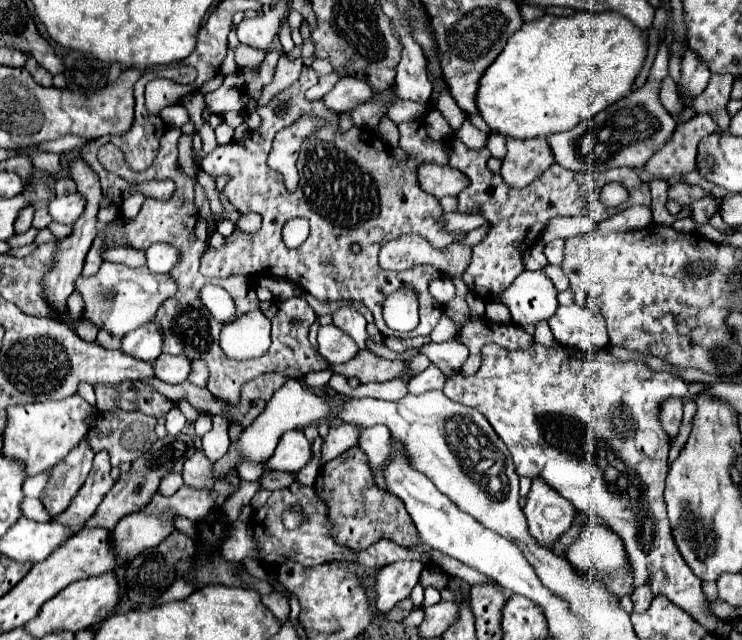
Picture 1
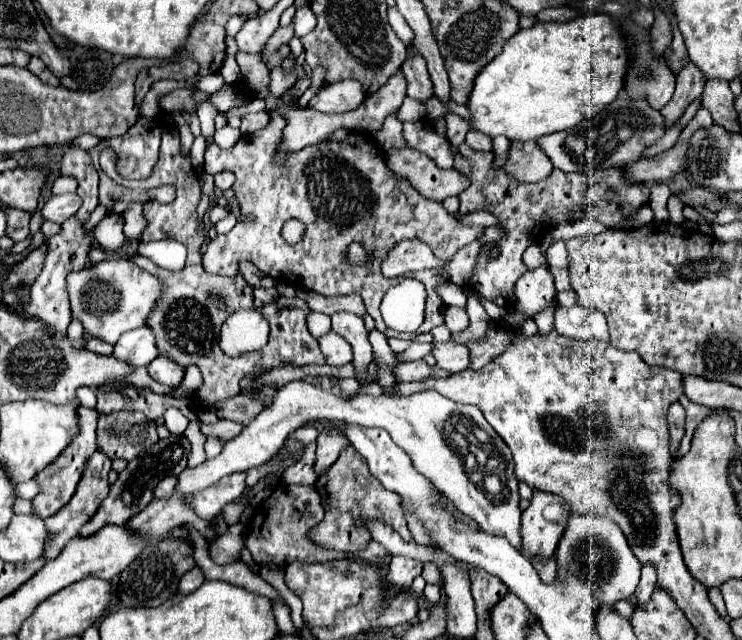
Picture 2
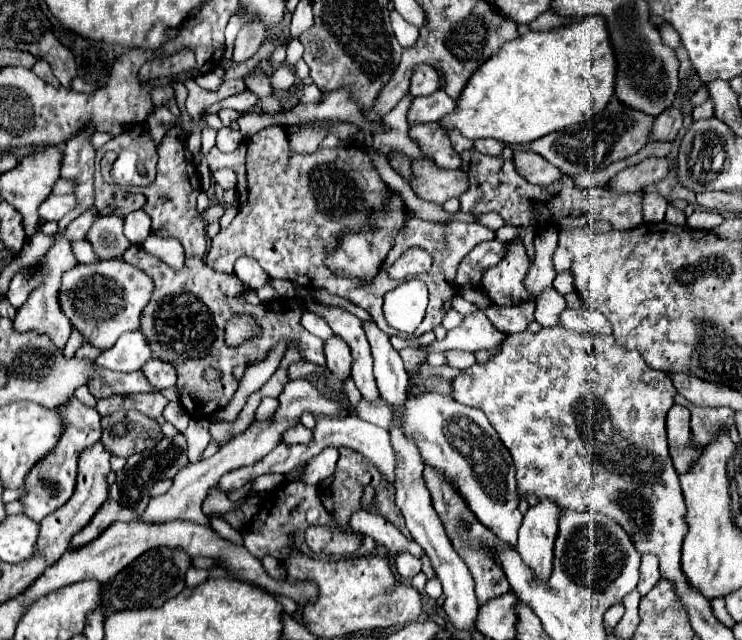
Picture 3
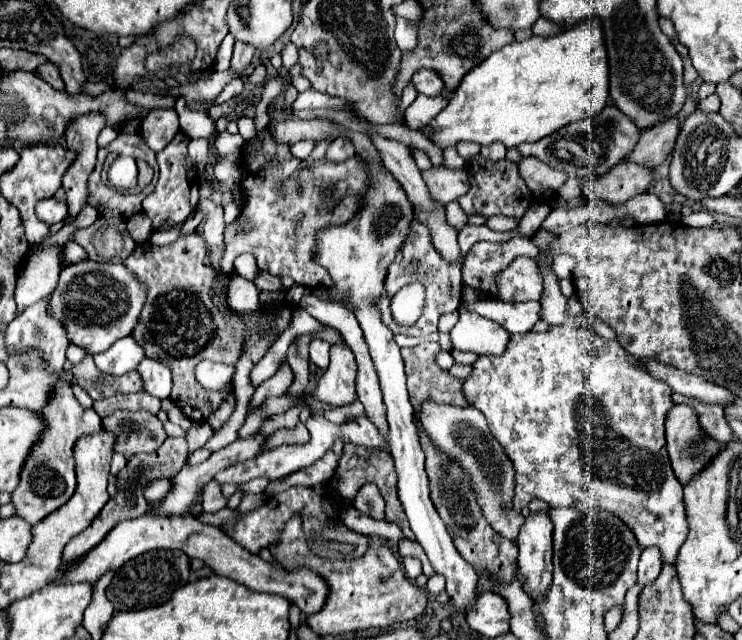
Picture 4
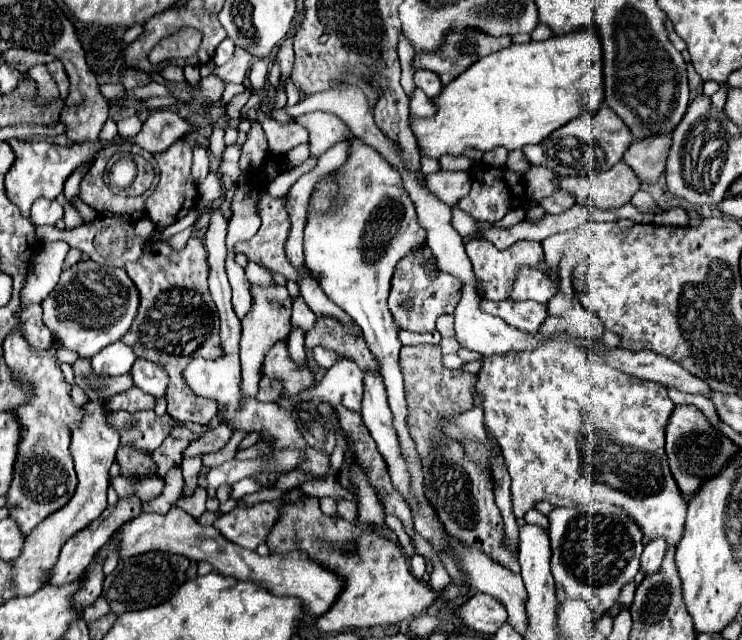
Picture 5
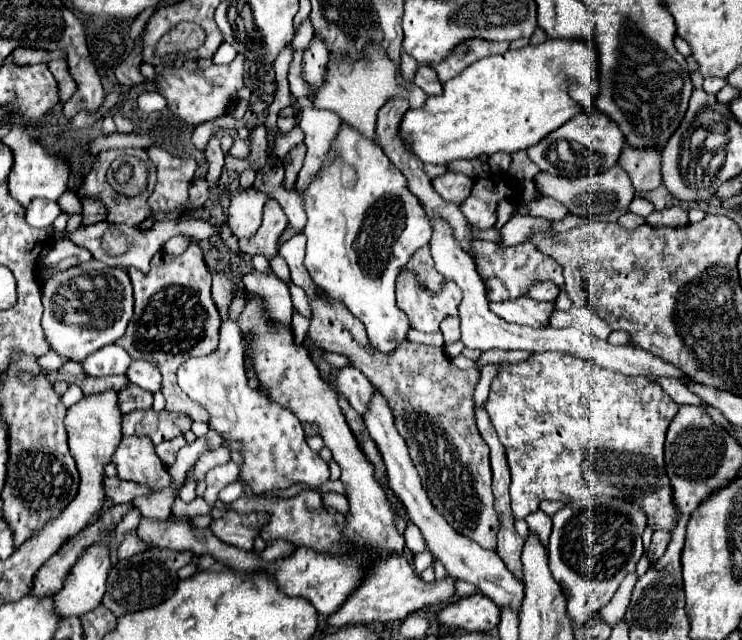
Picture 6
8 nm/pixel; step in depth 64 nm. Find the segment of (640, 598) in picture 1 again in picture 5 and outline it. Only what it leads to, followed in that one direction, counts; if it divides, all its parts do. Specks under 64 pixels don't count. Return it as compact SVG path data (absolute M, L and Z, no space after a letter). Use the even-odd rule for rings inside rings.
M652 540L652 542L648 542L644 546L642 558L640 558L640 568L642 568L644 576L652 576L652 574L656 574L660 570L664 554L666 554L664 540Z

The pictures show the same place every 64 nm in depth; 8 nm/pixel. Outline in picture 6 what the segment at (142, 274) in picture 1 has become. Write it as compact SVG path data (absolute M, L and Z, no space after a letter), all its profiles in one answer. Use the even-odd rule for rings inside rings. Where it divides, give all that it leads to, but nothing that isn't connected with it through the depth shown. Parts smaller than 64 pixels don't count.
M90 260L58 272L46 284L42 304L42 328L50 348L74 362L82 362L102 346L114 344L126 332L134 312L134 290L122 268L108 268L98 260Z

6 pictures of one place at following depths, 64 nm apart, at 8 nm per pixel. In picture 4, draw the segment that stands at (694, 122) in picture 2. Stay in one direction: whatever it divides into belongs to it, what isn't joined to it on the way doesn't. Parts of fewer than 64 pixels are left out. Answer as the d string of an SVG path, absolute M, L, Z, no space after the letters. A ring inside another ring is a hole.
M716 94L698 102L698 110L702 110L702 112L718 112L718 108L720 108L720 98ZM622 162L614 166L600 182L594 184L594 194L606 202L622 204L644 192L654 180L654 168L636 162Z

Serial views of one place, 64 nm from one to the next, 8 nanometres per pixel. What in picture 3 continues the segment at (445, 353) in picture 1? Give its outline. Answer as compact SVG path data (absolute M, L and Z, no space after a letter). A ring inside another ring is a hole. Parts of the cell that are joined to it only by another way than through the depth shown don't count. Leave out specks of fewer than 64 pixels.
M446 350L444 356L446 356L446 364L452 366L452 368L458 368L458 370L470 368L470 366L474 364L474 354L472 354L472 352L464 352L464 350Z

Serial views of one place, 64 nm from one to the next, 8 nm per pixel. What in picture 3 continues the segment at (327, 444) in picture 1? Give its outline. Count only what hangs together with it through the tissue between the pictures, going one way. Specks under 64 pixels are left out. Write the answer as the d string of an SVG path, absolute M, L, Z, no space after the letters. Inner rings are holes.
M334 446L324 448L324 452L320 452L318 456L314 456L308 462L308 468L306 468L304 476L302 476L302 482L306 482L306 484L318 484L320 480L328 478L334 472L336 456L338 456L338 450Z

